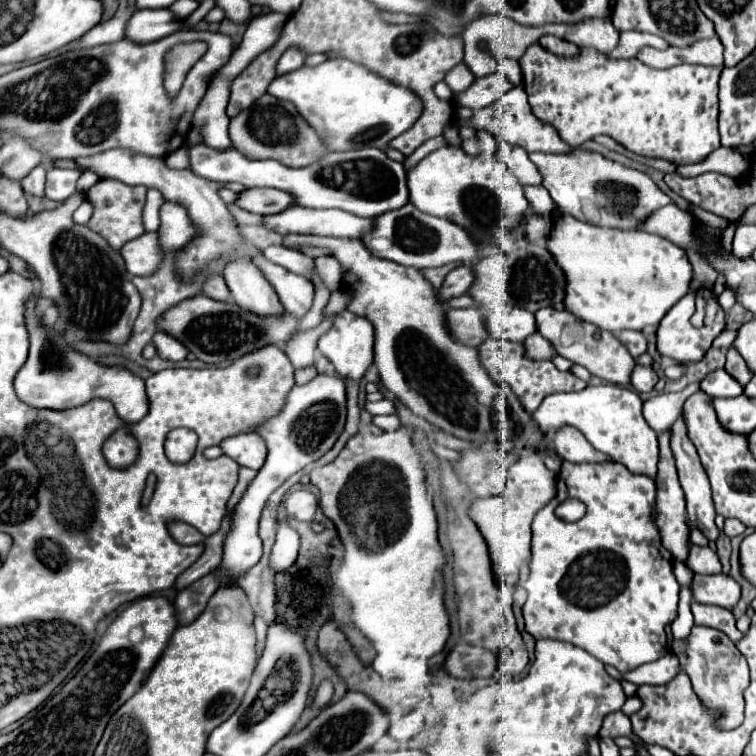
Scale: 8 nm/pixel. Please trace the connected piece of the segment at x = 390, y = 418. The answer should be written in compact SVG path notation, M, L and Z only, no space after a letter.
M376 415L372 421L374 421L374 425L378 425L382 431L392 431L392 429L398 429L398 427L400 427L398 415Z

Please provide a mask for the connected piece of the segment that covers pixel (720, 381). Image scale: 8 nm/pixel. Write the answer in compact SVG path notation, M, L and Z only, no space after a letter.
M716 369L716 371L708 373L702 379L700 389L712 397L738 397L744 391L744 387L732 375L728 375L724 369Z

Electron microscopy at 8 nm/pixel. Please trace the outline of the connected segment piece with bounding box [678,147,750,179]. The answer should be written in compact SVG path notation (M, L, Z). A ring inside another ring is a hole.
M720 147L700 163L680 165L678 173L682 177L696 177L696 175L706 173L706 171L718 171L718 173L724 173L728 177L738 179L738 177L744 177L748 173L748 167L750 167L750 161L748 159L744 161L744 157L738 151Z

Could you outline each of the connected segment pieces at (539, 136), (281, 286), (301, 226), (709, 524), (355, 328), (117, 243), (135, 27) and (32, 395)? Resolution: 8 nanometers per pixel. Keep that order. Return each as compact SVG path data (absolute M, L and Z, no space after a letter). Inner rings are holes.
M522 85L512 87L502 99L498 99L492 105L476 111L474 117L470 121L462 121L462 125L468 125L472 129L486 129L496 139L506 141L510 145L518 145L518 147L526 149L528 153L532 153L532 151L544 151L544 153L568 153L568 151L572 151L572 147L568 147L558 137L558 133L552 125L536 119L536 115L532 113L532 109L528 105L528 97L526 97L526 91L522 89Z
M262 253L242 255L242 259L252 259L262 269L262 273L266 273L266 279L274 285L280 297L280 303L290 315L302 319L310 311L312 297L314 297L314 285L306 277L290 273L288 269L266 261Z
M300 205L286 209L284 213L268 215L264 225L282 235L310 233L310 235L350 237L350 239L362 239L366 233L374 229L372 219L364 219L336 209L308 209Z
M680 415L676 419L676 423L672 425L672 437L670 437L670 449L672 449L672 455L674 455L674 461L676 461L676 469L678 469L678 477L680 477L680 485L684 489L684 495L686 495L686 511L688 511L688 521L704 533L706 539L710 541L716 541L720 531L714 523L714 517L716 517L716 511L714 511L714 505L712 505L712 495L710 495L710 485L708 485L708 477L704 473L704 467L698 459L698 453L696 453L696 447L692 445L690 437L688 437L688 431L686 431L686 423L684 423L684 417Z
M350 311L338 313L332 329L318 339L318 351L332 361L340 377L348 377L348 379L362 379L366 369L372 365L372 345L374 345L372 323Z
M100 179L88 193L86 199L94 203L94 215L88 221L88 227L100 235L104 235L104 239L114 247L120 249L124 243L144 235L144 223L142 223L142 209L144 209L144 201L146 201L146 187L136 185L130 187L126 183L120 181L112 181L112 179Z
M138 9L126 25L126 37L134 43L150 43L172 35L182 25L184 21L174 17L170 9Z
M32 295L26 301L26 329L30 333L30 355L24 367L14 379L18 399L32 407L68 409L78 407L90 399L108 399L116 407L118 415L128 423L138 423L148 413L148 397L144 381L126 367L110 367L94 361L92 357L76 351L64 341L62 331L46 329L36 311L38 297Z

